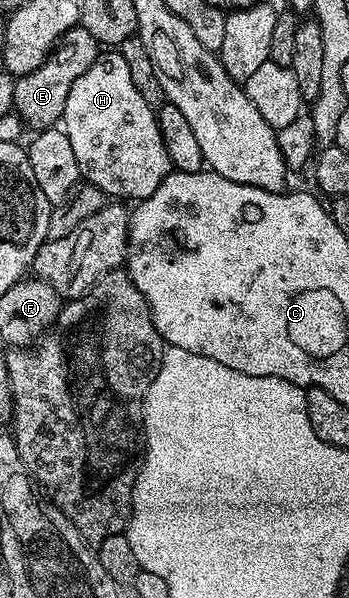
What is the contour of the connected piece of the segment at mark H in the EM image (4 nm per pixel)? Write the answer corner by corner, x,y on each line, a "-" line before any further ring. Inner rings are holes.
118,52
100,53
98,60
77,79
77,84
69,88
69,100
65,100
61,126
69,136
69,144
73,144
73,153
77,156
77,164
82,168
82,177
101,188
108,196
116,194
119,197
116,199
119,200
145,199
157,192
157,188
172,169
159,131
156,111
149,104
145,104
141,92
137,92
133,85
133,76
129,76
129,64
125,64

